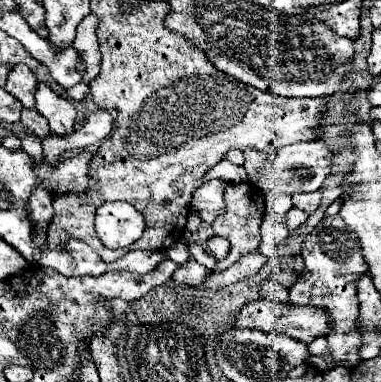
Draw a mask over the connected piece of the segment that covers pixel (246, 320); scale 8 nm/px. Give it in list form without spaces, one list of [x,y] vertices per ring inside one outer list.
[[[257,299],[257,301],[245,303],[245,307],[241,307],[239,313],[235,315],[233,325],[239,329],[257,329],[257,331],[265,331],[265,333],[281,333],[281,335],[287,335],[287,337],[303,341],[303,343],[311,343],[317,335],[325,335],[331,327],[329,315],[325,313],[324,308],[297,306],[293,303],[273,303],[269,299]]]

